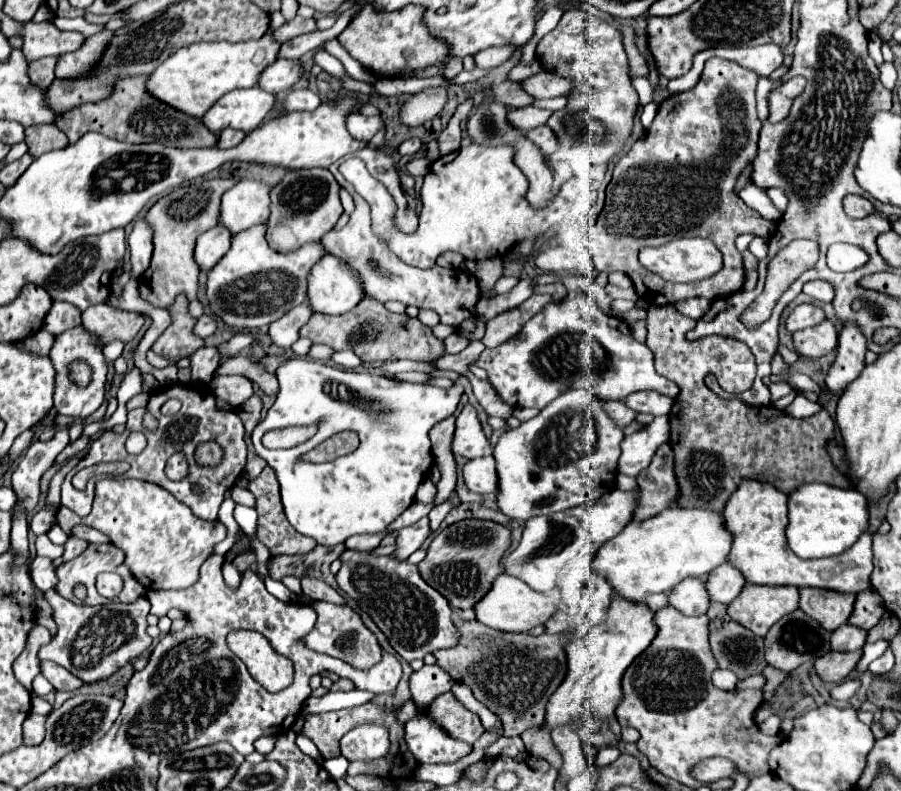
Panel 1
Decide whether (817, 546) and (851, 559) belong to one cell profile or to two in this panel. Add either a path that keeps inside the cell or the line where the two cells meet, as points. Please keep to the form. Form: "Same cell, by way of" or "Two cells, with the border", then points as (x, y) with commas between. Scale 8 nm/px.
Two cells, with the border (788, 493), (789, 524), (785, 533), (788, 546), (800, 558), (809, 560), (836, 557), (838, 554), (843, 554), (846, 550), (851, 549), (868, 532)

